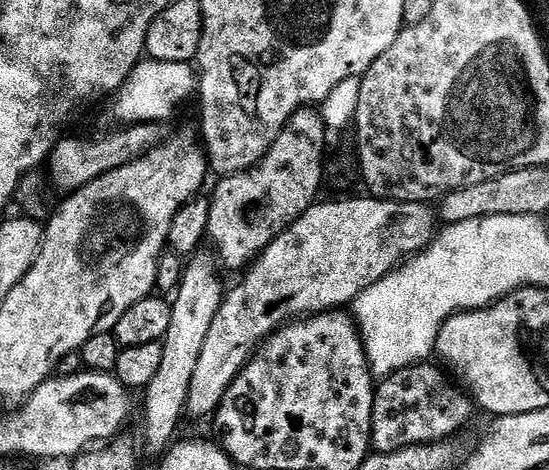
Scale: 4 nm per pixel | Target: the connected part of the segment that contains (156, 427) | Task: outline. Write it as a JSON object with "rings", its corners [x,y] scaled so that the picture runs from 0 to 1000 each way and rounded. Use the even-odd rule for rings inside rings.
{"rings":[[[348,545],[333,570],[332,596],[310,653],[306,704],[293,723],[291,789],[284,789],[284,806],[277,806],[277,815],[262,830],[266,938],[290,960],[301,957],[319,936],[317,919],[324,913],[324,894],[333,894],[335,887],[350,789],[357,785],[372,721],[379,721],[379,696],[386,696],[386,679],[393,679],[393,662],[401,662],[404,651],[404,598],[390,583],[388,560],[368,545]]]}

